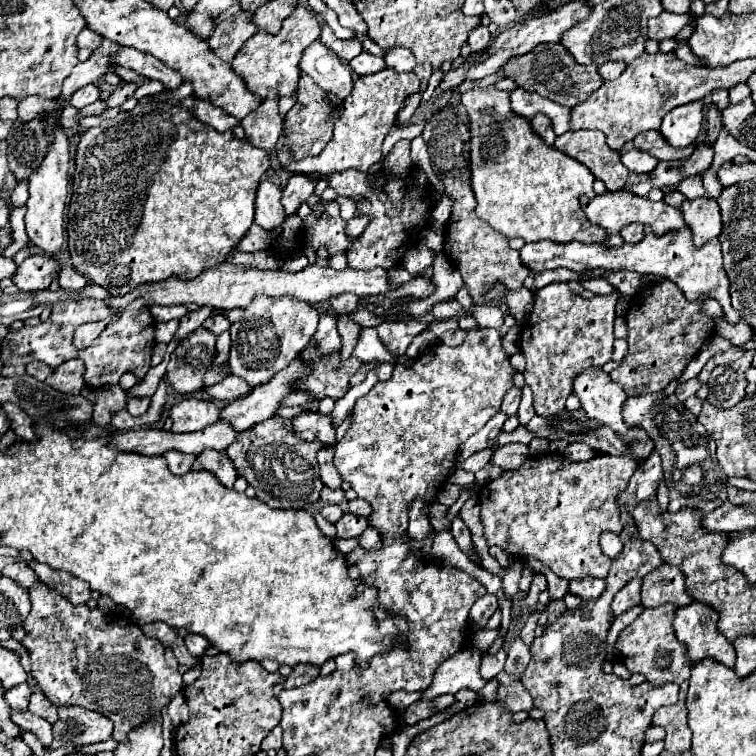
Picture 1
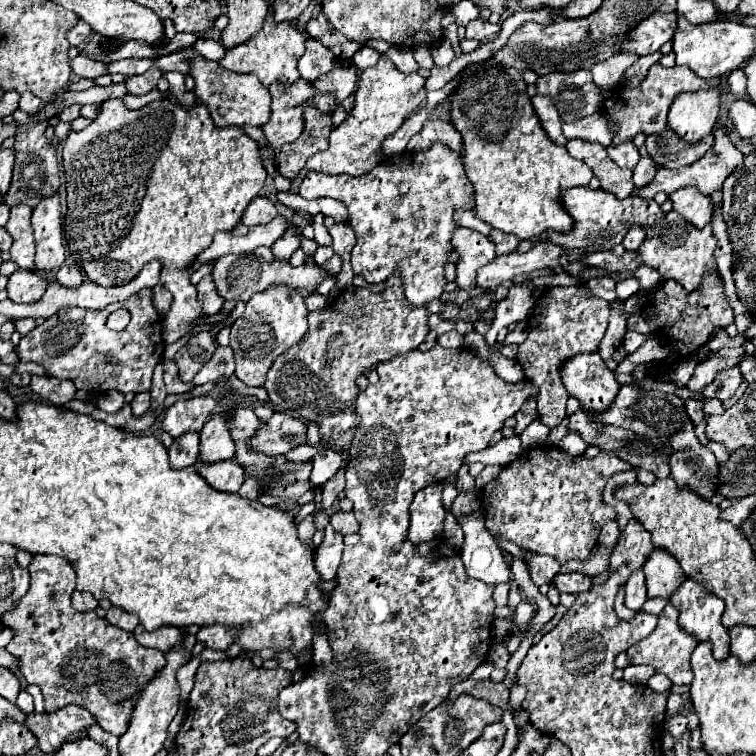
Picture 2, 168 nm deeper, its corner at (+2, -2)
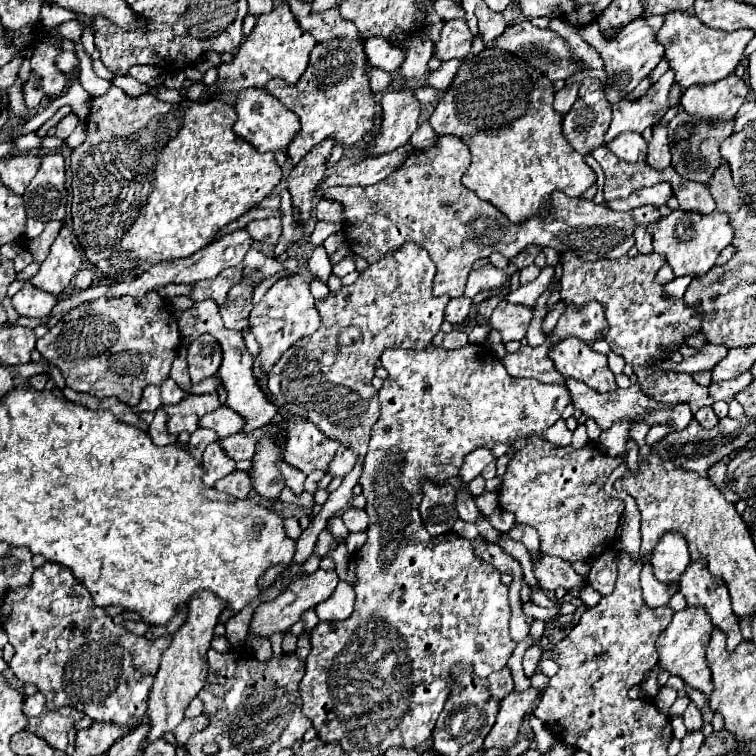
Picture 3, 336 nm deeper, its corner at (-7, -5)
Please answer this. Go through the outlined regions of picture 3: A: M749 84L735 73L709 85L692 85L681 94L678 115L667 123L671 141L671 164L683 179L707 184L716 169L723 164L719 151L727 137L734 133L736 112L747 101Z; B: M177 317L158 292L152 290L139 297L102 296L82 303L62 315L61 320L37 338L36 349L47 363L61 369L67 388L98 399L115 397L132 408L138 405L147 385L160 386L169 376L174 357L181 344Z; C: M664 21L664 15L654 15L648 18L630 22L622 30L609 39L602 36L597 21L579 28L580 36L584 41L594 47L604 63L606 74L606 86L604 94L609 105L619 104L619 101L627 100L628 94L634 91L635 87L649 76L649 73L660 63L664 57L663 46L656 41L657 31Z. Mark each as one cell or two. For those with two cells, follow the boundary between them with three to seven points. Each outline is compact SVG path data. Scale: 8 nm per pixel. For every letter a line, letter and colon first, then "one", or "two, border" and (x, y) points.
A: two, border (681, 110), (713, 122), (725, 120), (732, 115), (734, 116)
B: one
C: one

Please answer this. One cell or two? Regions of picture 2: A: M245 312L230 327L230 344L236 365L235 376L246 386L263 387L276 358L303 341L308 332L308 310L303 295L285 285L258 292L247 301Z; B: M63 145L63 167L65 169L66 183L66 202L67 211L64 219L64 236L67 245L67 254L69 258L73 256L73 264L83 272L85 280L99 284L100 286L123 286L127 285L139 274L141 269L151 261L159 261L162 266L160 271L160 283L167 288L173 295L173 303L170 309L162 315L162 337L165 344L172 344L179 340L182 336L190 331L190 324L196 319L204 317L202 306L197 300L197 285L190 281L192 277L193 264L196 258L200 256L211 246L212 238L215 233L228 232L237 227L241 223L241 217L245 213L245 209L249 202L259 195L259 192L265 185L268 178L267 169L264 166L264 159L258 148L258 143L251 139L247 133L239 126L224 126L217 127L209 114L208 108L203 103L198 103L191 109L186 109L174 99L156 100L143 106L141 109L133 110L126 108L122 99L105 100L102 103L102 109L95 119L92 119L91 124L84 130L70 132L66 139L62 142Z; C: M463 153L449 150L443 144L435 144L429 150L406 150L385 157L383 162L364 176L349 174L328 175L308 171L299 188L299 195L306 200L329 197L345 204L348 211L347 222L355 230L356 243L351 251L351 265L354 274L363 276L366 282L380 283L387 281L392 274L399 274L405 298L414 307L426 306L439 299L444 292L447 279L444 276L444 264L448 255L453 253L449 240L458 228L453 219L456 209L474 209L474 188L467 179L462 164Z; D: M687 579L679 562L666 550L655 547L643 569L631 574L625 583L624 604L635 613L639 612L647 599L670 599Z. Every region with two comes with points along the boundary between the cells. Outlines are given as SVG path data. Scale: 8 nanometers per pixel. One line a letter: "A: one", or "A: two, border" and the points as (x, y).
A: one
B: one
C: one
D: two, border (642, 569), (644, 584), (647, 598)

